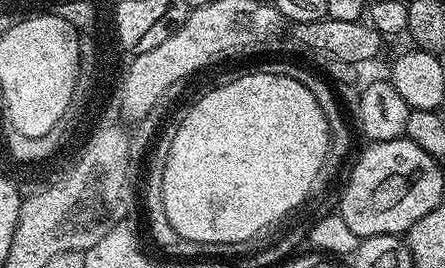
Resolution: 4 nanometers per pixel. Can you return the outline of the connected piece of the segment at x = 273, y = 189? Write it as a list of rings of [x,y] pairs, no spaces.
[[[259,73],[256,79],[235,78],[234,83],[227,83],[224,87],[215,87],[208,95],[203,95],[191,107],[191,112],[183,115],[181,125],[173,137],[173,145],[169,149],[169,157],[165,161],[163,174],[163,204],[165,217],[169,217],[169,225],[173,225],[176,236],[188,239],[194,243],[237,243],[246,244],[247,239],[254,237],[258,231],[266,229],[270,223],[278,224],[300,208],[308,199],[313,179],[326,159],[327,147],[330,145],[329,125],[325,121],[325,113],[321,113],[321,105],[317,105],[317,97],[301,85],[301,81],[292,75],[278,75],[270,79],[268,75]]]

